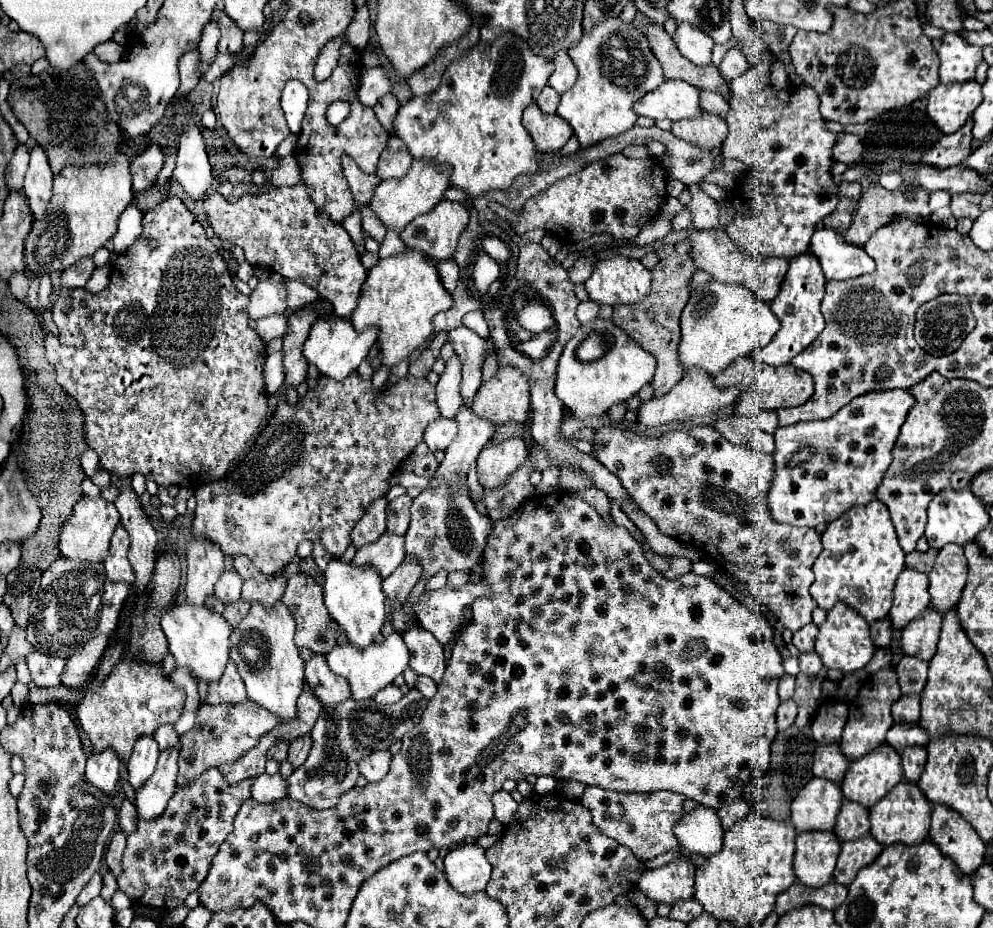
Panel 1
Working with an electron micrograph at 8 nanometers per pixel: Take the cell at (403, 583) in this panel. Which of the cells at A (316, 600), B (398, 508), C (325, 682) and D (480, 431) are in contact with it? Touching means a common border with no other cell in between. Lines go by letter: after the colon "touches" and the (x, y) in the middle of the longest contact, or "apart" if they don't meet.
A: apart
B: apart
C: apart
D: touches (417, 562)

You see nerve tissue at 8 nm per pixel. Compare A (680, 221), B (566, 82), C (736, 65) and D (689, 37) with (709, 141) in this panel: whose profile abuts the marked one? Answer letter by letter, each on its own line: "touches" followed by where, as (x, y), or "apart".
A: apart
B: apart
C: apart
D: apart

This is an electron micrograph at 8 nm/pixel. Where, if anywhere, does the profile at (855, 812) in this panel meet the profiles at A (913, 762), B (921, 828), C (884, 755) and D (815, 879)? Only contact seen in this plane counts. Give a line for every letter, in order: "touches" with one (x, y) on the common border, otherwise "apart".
A: apart
B: touches (869, 821)
C: touches (857, 802)
D: touches (837, 835)

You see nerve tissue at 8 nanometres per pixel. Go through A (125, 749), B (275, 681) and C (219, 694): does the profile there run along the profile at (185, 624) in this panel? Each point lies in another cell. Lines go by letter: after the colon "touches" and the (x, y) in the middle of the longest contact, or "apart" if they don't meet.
A: touches (189, 672)
B: touches (229, 643)
C: touches (222, 673)

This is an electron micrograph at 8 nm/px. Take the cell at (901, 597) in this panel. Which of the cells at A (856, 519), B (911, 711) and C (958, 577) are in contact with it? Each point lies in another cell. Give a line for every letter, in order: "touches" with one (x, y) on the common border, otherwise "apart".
A: touches (892, 591)
B: apart
C: touches (927, 591)

